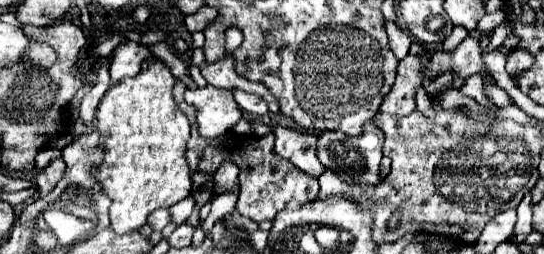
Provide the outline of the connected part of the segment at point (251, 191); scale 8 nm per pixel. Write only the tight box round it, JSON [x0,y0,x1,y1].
[178,101,318,219]

